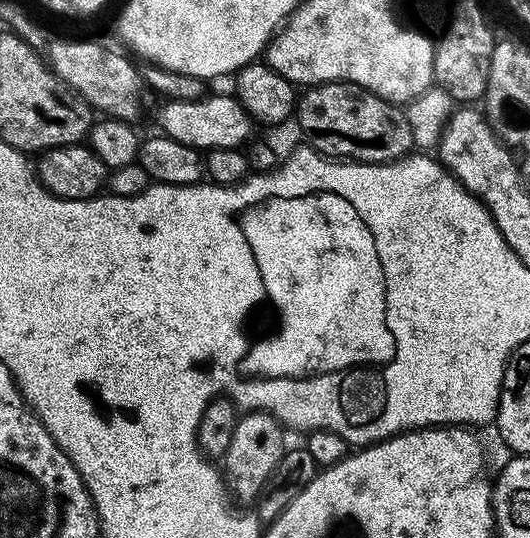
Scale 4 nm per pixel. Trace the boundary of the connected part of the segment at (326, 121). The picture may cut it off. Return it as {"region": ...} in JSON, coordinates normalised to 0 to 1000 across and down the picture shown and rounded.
{"region":[[[615,151],[611,158],[577,164],[566,175],[557,197],[557,225],[568,230],[585,271],[615,292],[657,296],[692,307],[723,307],[730,299],[745,299],[762,292],[781,275],[775,234],[766,204],[755,193],[725,188],[683,158],[668,158],[664,151]]]}

